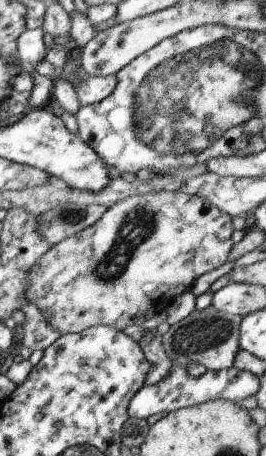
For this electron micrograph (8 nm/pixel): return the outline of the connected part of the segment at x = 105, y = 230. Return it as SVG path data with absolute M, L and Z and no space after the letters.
M162 190L159 192L151 192L139 196L130 196L123 200L113 203L106 211L92 224L85 227L82 231L59 241L54 244L41 258L30 268L27 273L27 288L25 296L30 304L34 304L46 317L44 321L51 325L53 330L59 331L62 334L78 333L84 331L90 326L114 326L117 330L124 329L125 325L131 325L131 319L134 315L145 313L147 309L153 308L162 310L176 295L189 290L192 282L202 273L212 271L219 265L222 265L228 257L228 251L232 247L230 234L232 233L231 216L213 206L209 201L198 196L189 196L184 192L167 192Z

